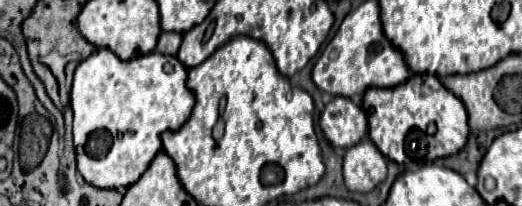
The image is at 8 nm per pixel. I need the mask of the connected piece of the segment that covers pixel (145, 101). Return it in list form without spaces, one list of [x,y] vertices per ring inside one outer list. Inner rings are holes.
[[[108,48],[90,54],[74,72],[70,106],[74,110],[74,146],[78,156],[78,172],[86,182],[98,188],[128,188],[150,166],[162,148],[162,132],[180,128],[194,106],[194,94],[186,86],[186,66],[176,56],[150,52],[132,60],[120,60]]]

